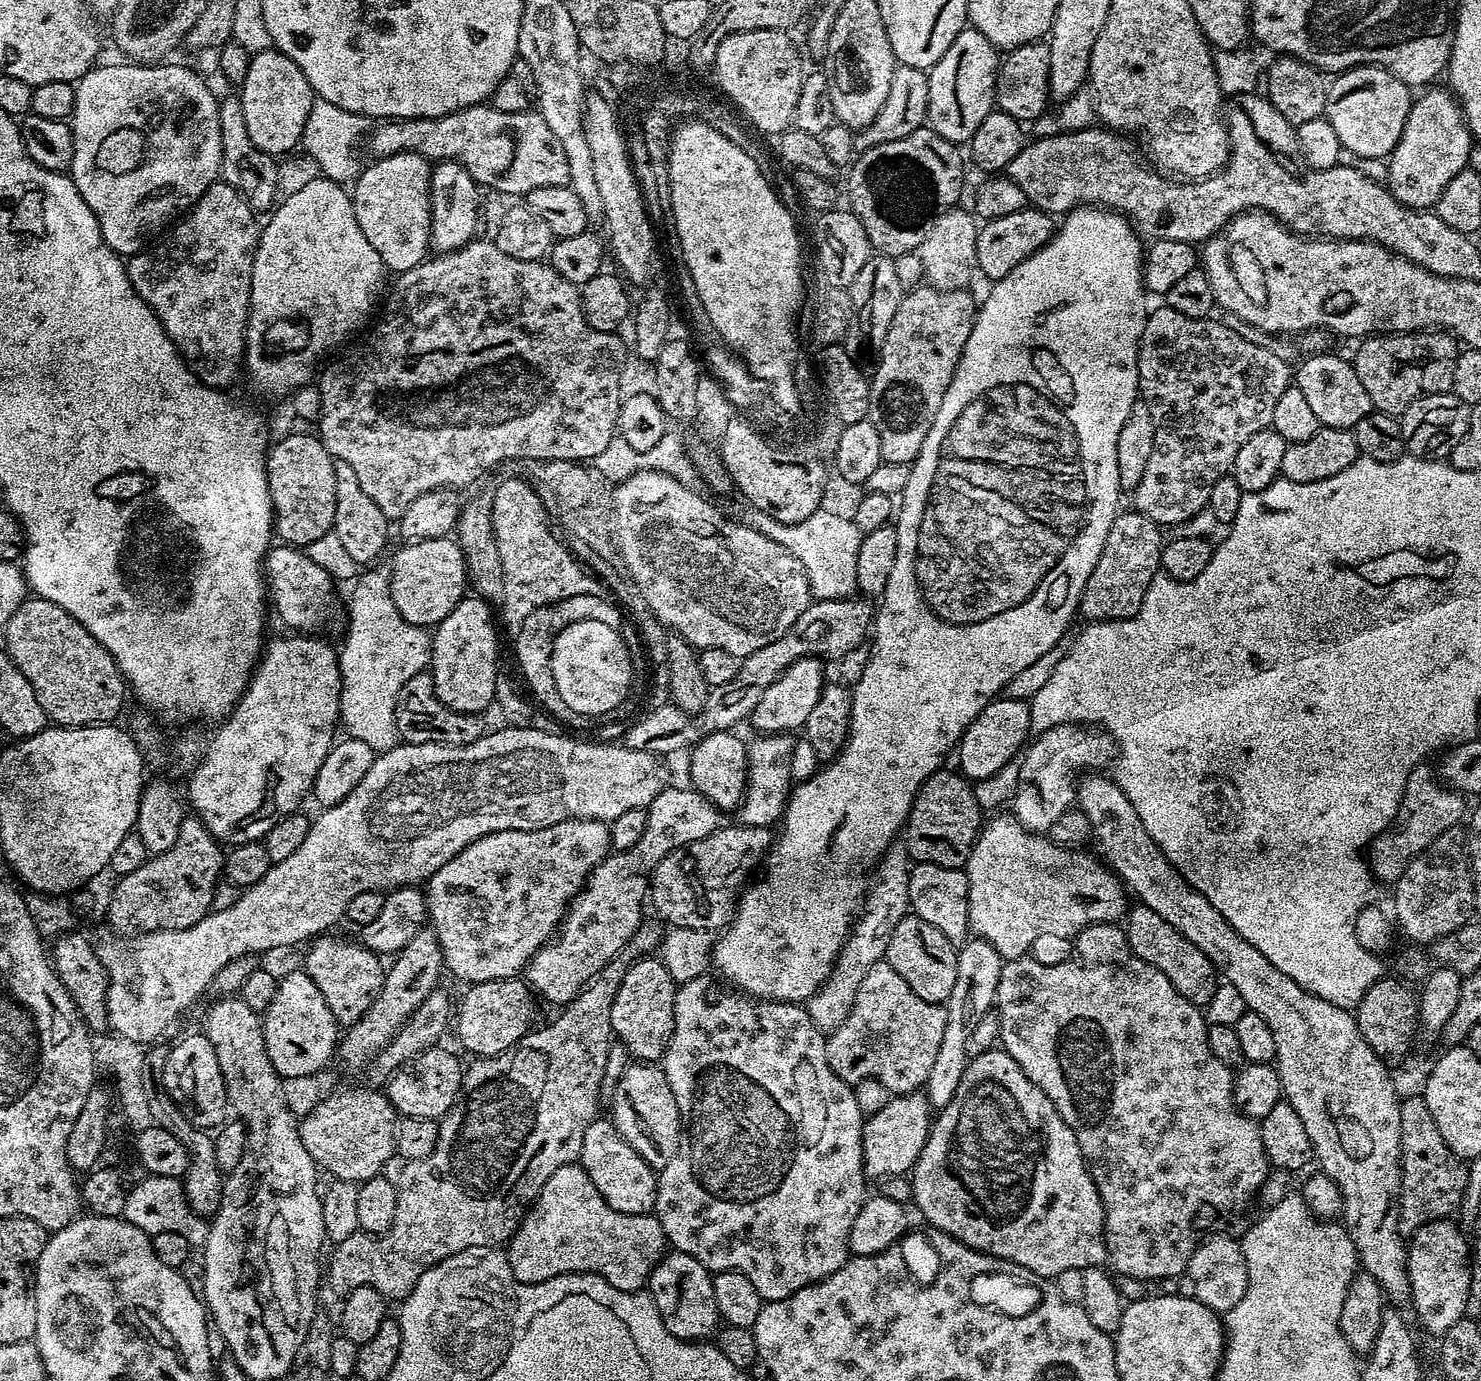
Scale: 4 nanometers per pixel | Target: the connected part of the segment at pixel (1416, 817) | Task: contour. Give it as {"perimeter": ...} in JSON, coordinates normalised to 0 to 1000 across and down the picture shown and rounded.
{"perimeter":[[[959,552],[953,557],[952,562],[955,570],[951,569],[948,572],[948,578],[945,587],[943,589],[941,598],[931,602],[924,610],[922,615],[922,625],[926,634],[929,634],[937,642],[942,641],[943,637],[949,630],[949,627],[955,620],[962,617],[966,612],[972,607],[974,602],[982,600],[986,593],[989,593],[989,577],[985,573],[976,571],[972,564],[964,556],[964,552]]]}

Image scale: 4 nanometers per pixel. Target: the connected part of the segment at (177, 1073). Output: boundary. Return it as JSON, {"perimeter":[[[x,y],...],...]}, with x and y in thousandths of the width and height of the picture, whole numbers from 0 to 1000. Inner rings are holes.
{"perimeter":[[[140,749],[124,750],[119,757],[115,757],[113,759],[109,788],[112,791],[113,796],[119,799],[120,804],[123,804],[123,807],[132,817],[138,818],[145,818],[152,810],[151,804],[153,806],[155,802],[154,793],[153,792],[153,786],[150,781],[150,775],[147,772],[147,763],[144,763],[144,757],[142,757],[142,752]]]}

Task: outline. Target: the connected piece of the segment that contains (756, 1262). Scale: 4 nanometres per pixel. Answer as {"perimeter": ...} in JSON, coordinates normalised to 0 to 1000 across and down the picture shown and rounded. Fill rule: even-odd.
{"perimeter":[[[473,708],[458,713],[456,717],[456,722],[455,723],[455,746],[452,749],[451,759],[448,762],[447,773],[450,781],[452,783],[452,789],[455,789],[455,798],[458,798],[459,816],[460,819],[459,820],[459,829],[456,833],[456,839],[452,841],[449,846],[445,846],[444,854],[443,855],[443,874],[442,875],[442,880],[446,883],[449,899],[450,899],[456,906],[466,908],[466,911],[471,911],[471,914],[474,914],[474,917],[477,917],[479,921],[481,923],[484,921],[500,921],[501,923],[504,923],[504,925],[506,925],[506,928],[509,928],[509,934],[512,934],[514,942],[531,941],[533,937],[536,937],[539,934],[544,933],[545,930],[551,930],[553,927],[556,927],[560,923],[563,923],[574,912],[573,894],[577,888],[577,882],[579,882],[579,876],[582,876],[585,868],[585,862],[583,863],[585,852],[583,851],[583,836],[582,836],[582,818],[583,818],[583,811],[582,810],[582,806],[579,804],[579,798],[577,798],[575,786],[571,784],[569,781],[566,781],[566,778],[563,778],[563,775],[560,775],[559,767],[558,766],[557,748],[554,747],[552,743],[550,743],[550,740],[547,737],[545,729],[531,726],[522,726],[515,723],[506,723],[502,720],[486,721],[484,724],[480,724],[480,723],[477,721],[478,713],[477,710],[477,709]]]}

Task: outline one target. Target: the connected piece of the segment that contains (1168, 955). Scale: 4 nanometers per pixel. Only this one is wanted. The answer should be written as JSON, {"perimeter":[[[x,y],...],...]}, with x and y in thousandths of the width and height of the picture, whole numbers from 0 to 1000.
{"perimeter":[[[768,654],[766,656],[761,660],[759,666],[762,686],[767,693],[784,702],[798,723],[810,730],[814,728],[822,715],[822,705],[819,698],[812,688],[809,688],[799,677],[795,676],[789,668],[783,665],[773,655]]]}

